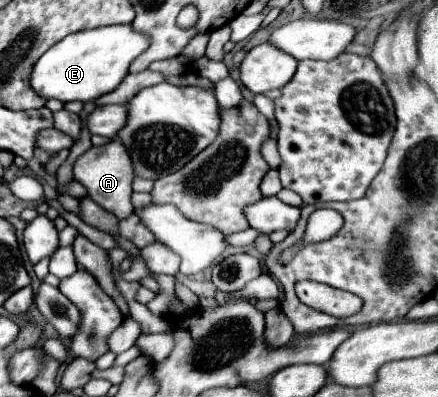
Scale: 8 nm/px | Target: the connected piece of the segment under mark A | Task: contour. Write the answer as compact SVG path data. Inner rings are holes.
M108 142L104 146L92 146L74 162L72 174L74 174L74 180L78 180L88 190L88 196L104 210L112 212L118 218L126 218L134 212L134 206L130 202L132 180L134 180L132 164L128 164L128 152L124 150L122 144Z

